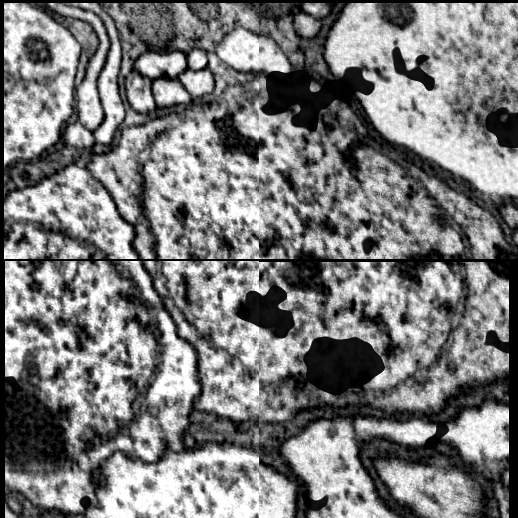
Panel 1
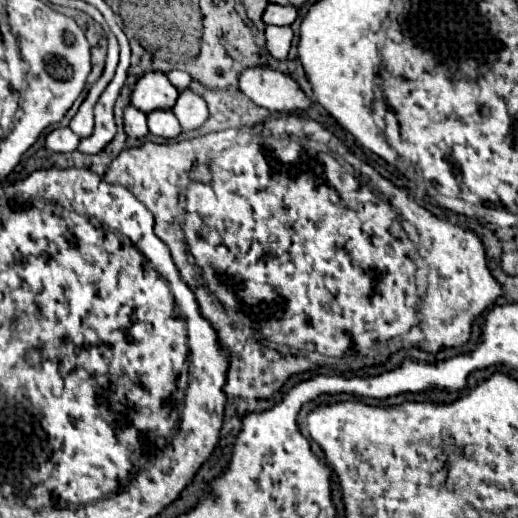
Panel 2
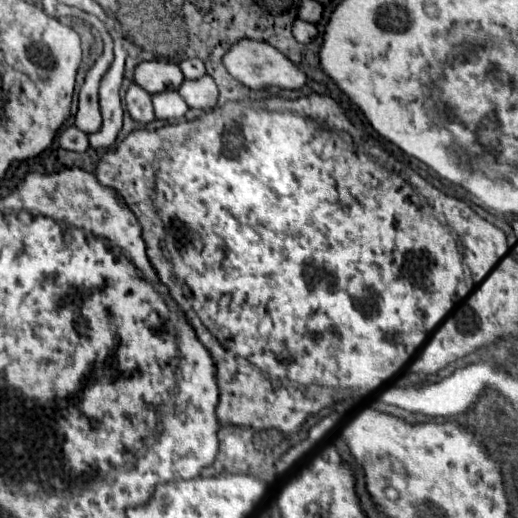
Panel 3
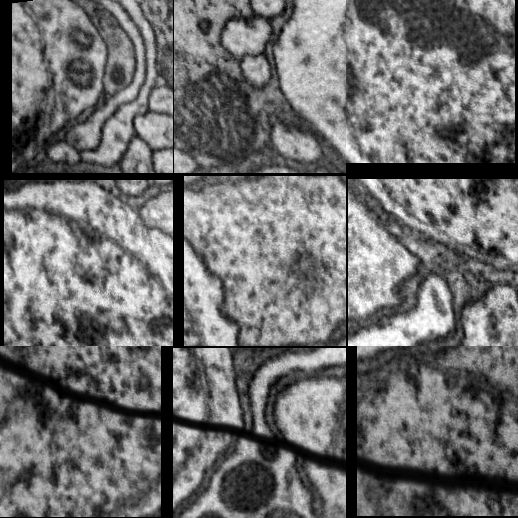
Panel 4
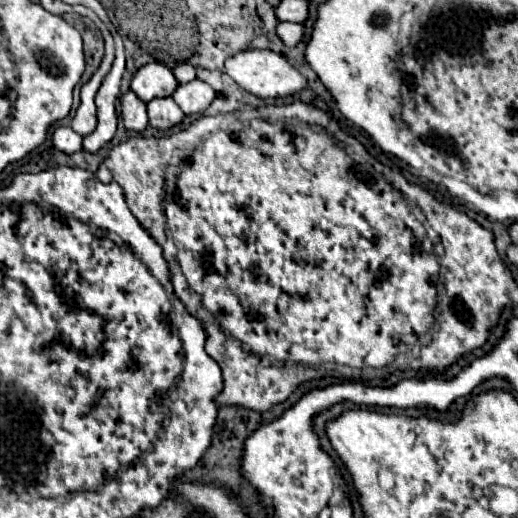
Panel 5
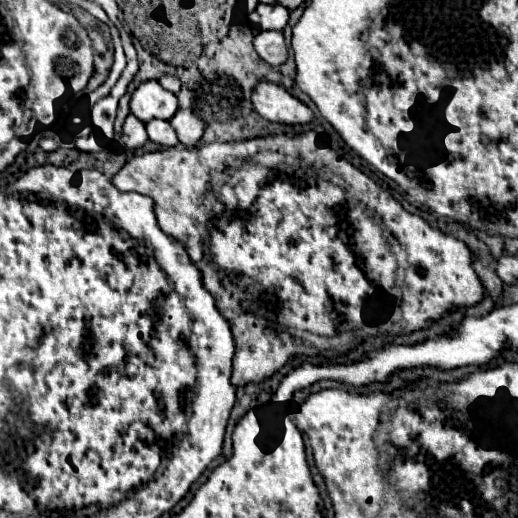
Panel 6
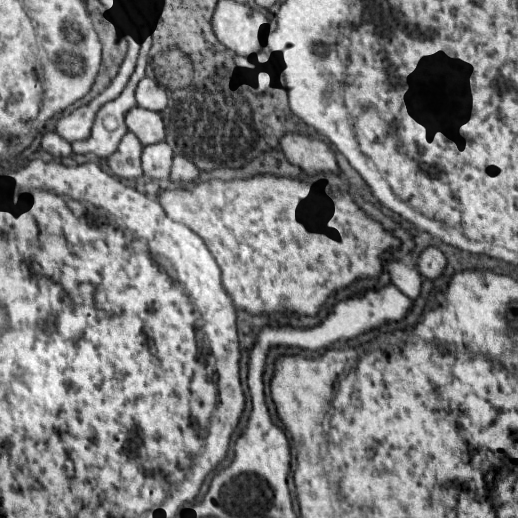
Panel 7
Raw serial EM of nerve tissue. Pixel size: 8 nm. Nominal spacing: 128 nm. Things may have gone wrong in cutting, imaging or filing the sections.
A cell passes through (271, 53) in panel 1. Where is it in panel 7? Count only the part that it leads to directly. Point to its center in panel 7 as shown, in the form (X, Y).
(312, 155)

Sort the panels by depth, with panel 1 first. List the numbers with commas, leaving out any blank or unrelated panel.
1, 3, 5, 2, 6, 4, 7

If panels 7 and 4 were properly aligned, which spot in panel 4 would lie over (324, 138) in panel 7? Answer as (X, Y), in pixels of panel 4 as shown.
(323, 145)

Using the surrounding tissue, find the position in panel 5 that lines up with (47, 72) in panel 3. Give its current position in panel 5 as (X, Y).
(45, 70)

